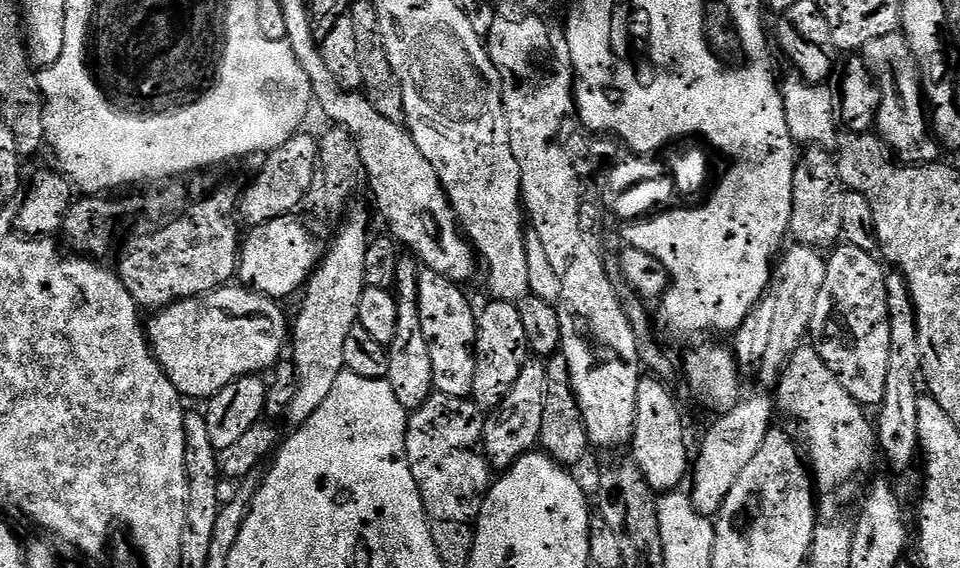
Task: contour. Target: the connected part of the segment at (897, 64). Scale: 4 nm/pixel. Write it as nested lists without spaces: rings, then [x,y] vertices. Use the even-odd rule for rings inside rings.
[[[903,31],[886,34],[886,38],[874,38],[874,42],[866,42],[862,49],[862,59],[880,91],[880,109],[874,125],[880,139],[893,153],[900,152],[899,159],[905,165],[933,163],[942,148],[930,127],[920,69],[916,66],[916,59]]]

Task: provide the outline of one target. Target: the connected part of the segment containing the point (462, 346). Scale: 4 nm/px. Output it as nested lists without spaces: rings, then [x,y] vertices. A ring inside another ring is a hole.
[[[426,267],[419,269],[414,299],[418,302],[418,314],[422,314],[422,334],[426,334],[426,343],[430,346],[430,363],[434,366],[434,389],[454,398],[471,397],[474,390],[474,362],[476,361],[476,318],[477,309],[472,309],[468,296],[455,280],[447,280],[442,274]]]

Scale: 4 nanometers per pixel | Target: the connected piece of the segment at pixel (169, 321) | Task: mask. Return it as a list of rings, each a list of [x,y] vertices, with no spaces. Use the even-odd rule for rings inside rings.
[[[225,286],[223,288],[217,288],[214,292],[206,292],[203,296],[192,296],[189,300],[179,300],[178,303],[171,304],[169,308],[159,309],[159,311],[153,315],[156,317],[153,318],[152,325],[150,323],[147,325],[146,331],[152,350],[156,354],[156,360],[164,367],[164,373],[168,375],[172,385],[179,390],[181,397],[189,398],[188,396],[193,396],[196,400],[202,399],[201,401],[205,398],[211,398],[215,396],[216,393],[221,392],[227,384],[234,382],[238,378],[267,373],[267,368],[269,368],[269,370],[275,369],[278,364],[276,359],[278,359],[283,352],[285,355],[286,345],[290,340],[290,316],[287,316],[287,314],[280,309],[281,305],[273,300],[271,296],[264,296],[260,292],[253,292],[252,289],[247,286],[232,287],[233,286]]]

